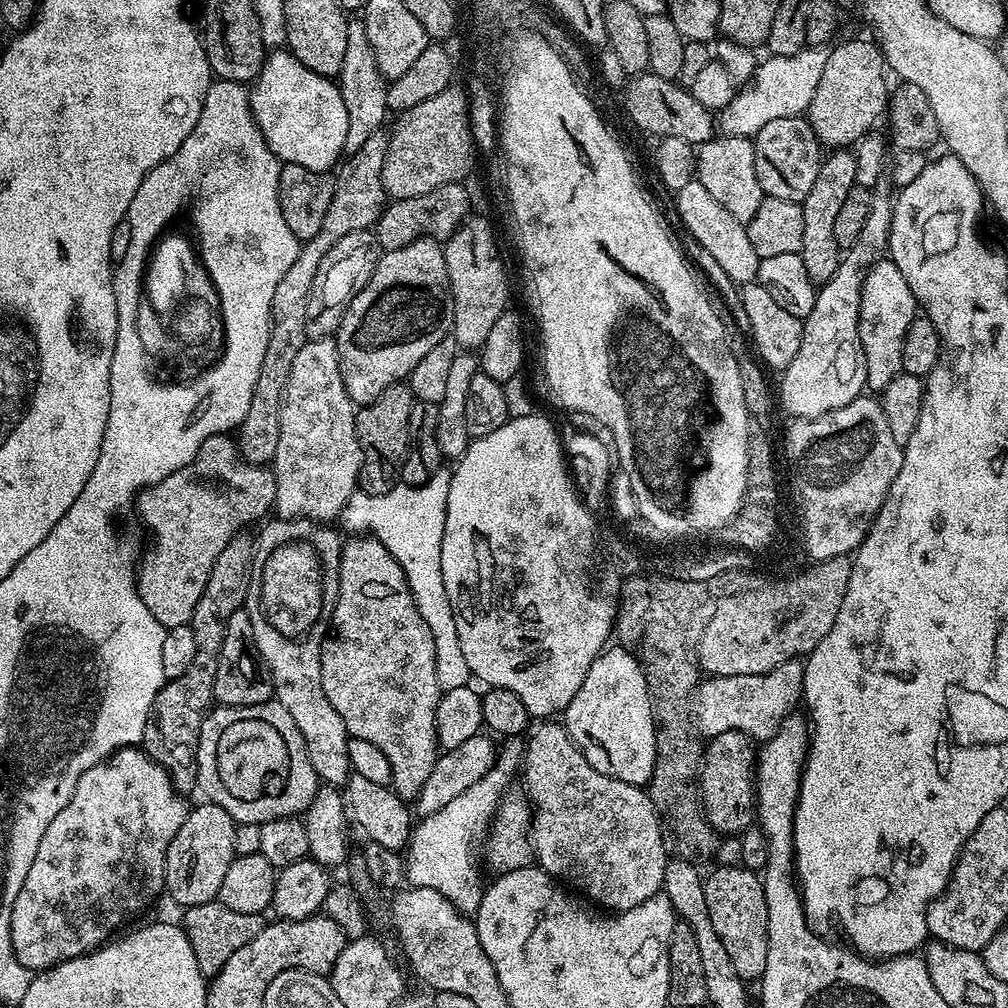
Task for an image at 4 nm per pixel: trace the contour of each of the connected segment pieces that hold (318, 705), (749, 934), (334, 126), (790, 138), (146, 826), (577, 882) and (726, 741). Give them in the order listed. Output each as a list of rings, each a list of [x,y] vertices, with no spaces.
[[[272,518],[269,519],[267,523],[268,522],[269,524],[261,530],[260,537],[255,537],[254,540],[252,577],[250,578],[248,598],[246,601],[246,607],[250,614],[250,626],[254,626],[254,642],[258,646],[258,650],[262,654],[262,658],[266,662],[266,666],[272,675],[274,699],[282,706],[286,706],[286,710],[290,710],[290,718],[294,718],[294,726],[298,726],[298,730],[306,742],[306,754],[310,754],[310,766],[314,766],[314,774],[316,775],[317,781],[343,786],[347,784],[348,777],[352,772],[352,767],[350,766],[350,750],[348,749],[350,737],[346,730],[346,722],[342,722],[342,717],[338,715],[338,710],[334,710],[334,706],[330,706],[330,698],[326,698],[326,690],[322,690],[322,646],[330,631],[332,611],[336,605],[336,599],[338,598],[340,549],[342,547],[342,539],[340,540],[341,533],[339,531],[336,533],[335,530],[332,529],[332,526],[318,520],[305,520],[303,518],[286,520],[283,518]]]
[[[736,865],[714,867],[712,873],[704,876],[706,906],[710,910],[710,922],[726,946],[726,954],[734,970],[745,982],[763,977],[766,970],[768,949],[768,923],[766,922],[766,894],[763,879],[753,869]]]
[[[272,50],[267,53],[262,70],[251,85],[250,95],[256,125],[280,161],[306,166],[306,170],[315,172],[328,172],[337,167],[338,161],[345,155],[346,102],[342,102],[342,94],[335,79],[320,75],[315,68],[309,68],[297,56],[293,56],[291,51]]]
[[[803,115],[774,118],[774,122],[766,122],[766,126],[756,132],[754,143],[754,168],[763,195],[803,204],[814,186],[814,178],[818,178],[822,159],[822,145],[807,118]]]
[[[143,747],[120,748],[111,756],[90,766],[90,770],[86,770],[86,774],[82,774],[78,778],[73,796],[66,806],[58,811],[42,835],[42,840],[38,845],[38,854],[34,854],[34,862],[30,862],[26,882],[22,882],[22,890],[18,890],[18,898],[14,898],[14,910],[10,914],[10,942],[18,962],[22,962],[22,966],[26,966],[29,972],[35,974],[53,968],[56,964],[66,962],[75,956],[85,956],[87,952],[99,948],[113,934],[119,933],[121,931],[119,928],[123,926],[124,920],[138,915],[159,892],[163,893],[165,891],[164,859],[166,858],[166,850],[170,846],[174,834],[178,834],[182,822],[188,817],[190,811],[190,804],[184,800],[187,799],[177,792],[172,784],[172,779],[168,777],[168,772],[157,760],[149,756]]]
[[[556,722],[537,723],[540,725],[531,729],[523,749],[523,791],[530,801],[530,843],[535,863],[569,889],[585,892],[593,905],[601,904],[596,905],[601,909],[618,913],[642,906],[642,902],[661,895],[670,859],[666,833],[652,797],[639,784],[627,784],[594,770],[586,762],[584,751],[572,741],[567,727],[560,722],[552,723]]]
[[[726,730],[722,734],[711,737],[703,745],[698,777],[700,806],[704,810],[704,816],[716,833],[741,834],[748,828],[753,827],[756,814],[756,781],[754,777],[756,774],[757,755],[758,748],[752,737],[742,734],[738,730]]]

